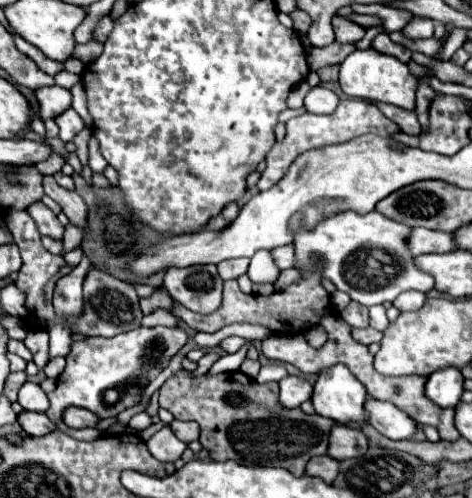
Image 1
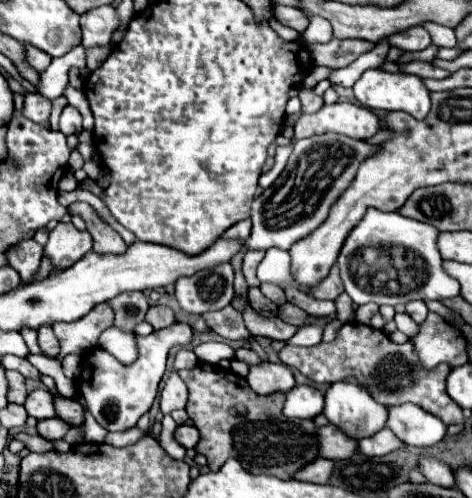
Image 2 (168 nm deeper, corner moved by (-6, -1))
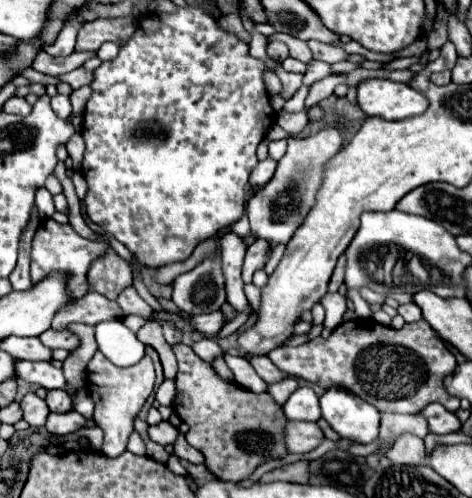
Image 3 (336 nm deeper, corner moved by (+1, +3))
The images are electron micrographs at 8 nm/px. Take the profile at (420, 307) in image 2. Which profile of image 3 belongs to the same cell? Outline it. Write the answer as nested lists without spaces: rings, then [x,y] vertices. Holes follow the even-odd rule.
[[[413,302],[401,304],[401,306],[397,308],[397,312],[405,318],[405,322],[417,322],[417,320],[423,318],[423,316],[421,316],[421,308],[417,308],[417,304],[413,304]]]

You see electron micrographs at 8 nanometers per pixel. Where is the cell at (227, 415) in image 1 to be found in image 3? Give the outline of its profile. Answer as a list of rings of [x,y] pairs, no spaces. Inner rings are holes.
[[[175,344],[173,354],[179,362],[173,410],[189,426],[185,438],[205,456],[205,466],[215,478],[225,482],[241,482],[263,462],[287,456],[283,448],[283,428],[287,418],[271,394],[255,394],[233,382],[221,380],[213,372],[211,364],[203,362],[191,346]]]

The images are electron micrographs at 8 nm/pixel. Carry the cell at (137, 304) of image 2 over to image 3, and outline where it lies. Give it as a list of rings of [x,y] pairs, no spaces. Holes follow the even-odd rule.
[[[133,286],[125,288],[125,292],[121,292],[121,296],[117,298],[117,304],[121,306],[121,310],[125,314],[139,314],[139,316],[151,316],[153,314],[151,306],[137,294],[137,290]]]

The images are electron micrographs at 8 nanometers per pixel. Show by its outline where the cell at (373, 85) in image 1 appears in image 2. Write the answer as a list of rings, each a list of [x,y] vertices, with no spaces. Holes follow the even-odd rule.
[[[380,68],[366,70],[358,78],[358,82],[354,84],[354,96],[366,108],[372,108],[372,110],[402,110],[402,112],[408,112],[410,116],[414,116],[416,120],[424,120],[426,114],[430,112],[430,92],[424,86],[422,78],[416,76],[416,74],[404,74],[404,72],[392,74],[392,72],[380,70]]]

